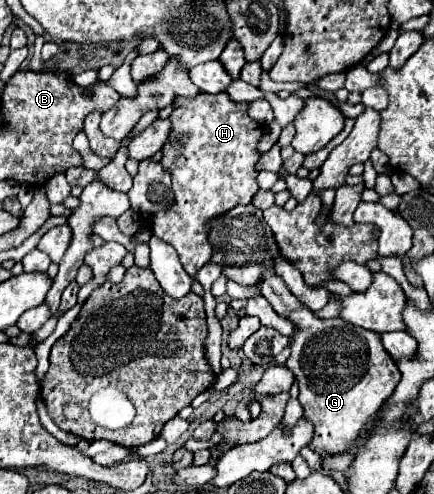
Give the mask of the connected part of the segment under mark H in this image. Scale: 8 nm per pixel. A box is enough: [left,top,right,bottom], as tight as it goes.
[152,93,264,275]

